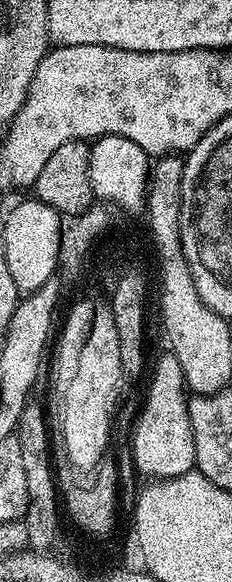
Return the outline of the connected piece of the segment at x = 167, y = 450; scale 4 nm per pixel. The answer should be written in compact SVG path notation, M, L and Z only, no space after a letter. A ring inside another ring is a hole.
M165 354L152 372L152 381L144 396L144 409L132 432L132 460L136 463L137 470L148 476L144 478L151 478L153 481L169 480L195 469L194 434L190 430L188 398L184 371L182 366L178 366L178 358Z

